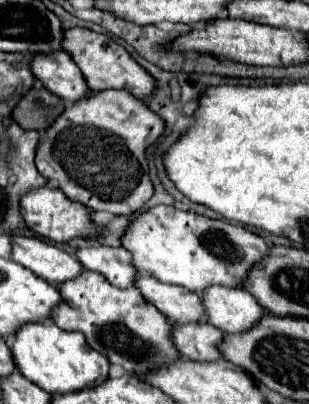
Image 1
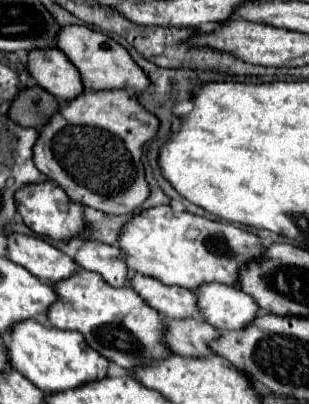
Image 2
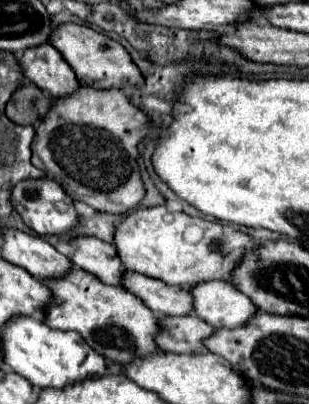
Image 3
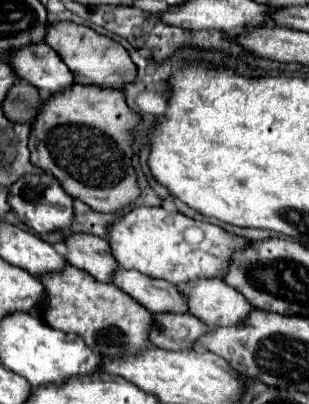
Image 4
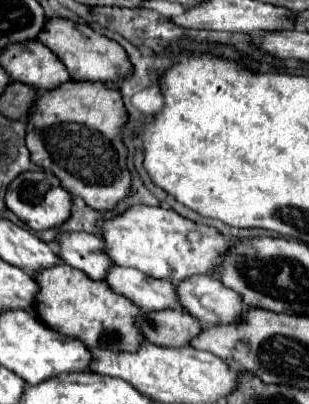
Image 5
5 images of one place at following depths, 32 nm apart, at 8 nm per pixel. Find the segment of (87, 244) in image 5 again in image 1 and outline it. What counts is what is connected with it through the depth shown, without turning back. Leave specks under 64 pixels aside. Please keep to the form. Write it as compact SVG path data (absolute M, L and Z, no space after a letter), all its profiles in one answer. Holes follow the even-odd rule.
M98 242L82 246L76 254L86 270L100 272L112 286L128 288L134 286L136 268L130 264L130 254L124 248L112 248Z

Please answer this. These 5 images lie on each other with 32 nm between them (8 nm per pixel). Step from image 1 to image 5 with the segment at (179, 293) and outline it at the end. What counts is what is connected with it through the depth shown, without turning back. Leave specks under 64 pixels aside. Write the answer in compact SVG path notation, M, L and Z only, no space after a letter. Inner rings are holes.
M112 266L104 276L104 282L116 294L126 296L132 304L136 304L146 312L176 308L176 294L172 282L144 276L136 268Z

